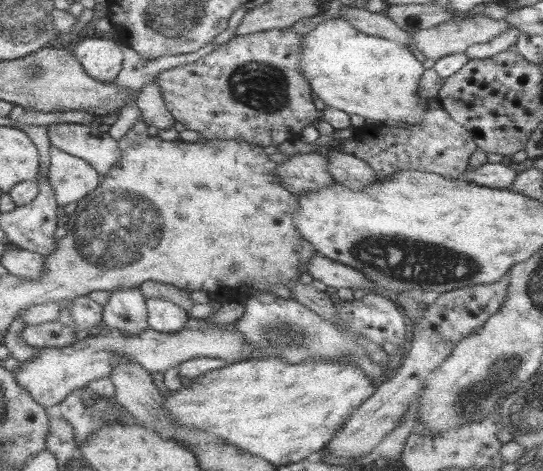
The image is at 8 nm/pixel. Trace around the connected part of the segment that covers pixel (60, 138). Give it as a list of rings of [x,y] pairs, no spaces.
[[[51,124],[47,126],[47,135],[51,144],[66,153],[82,158],[102,177],[122,159],[117,140],[97,124]]]

